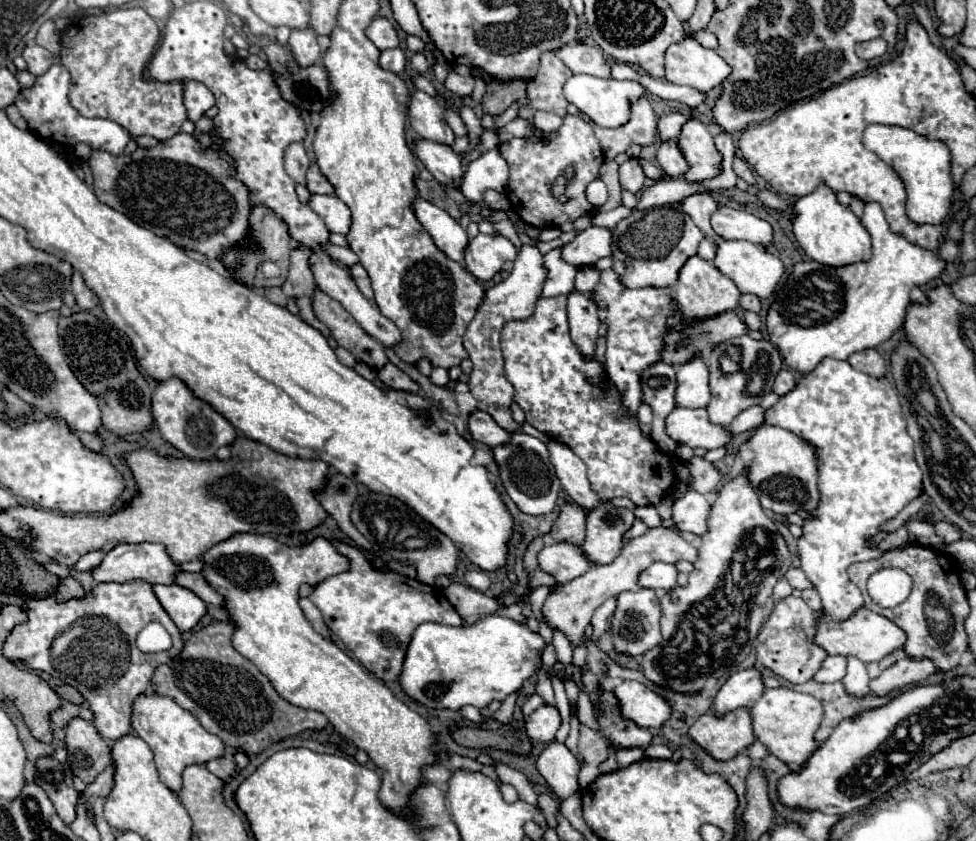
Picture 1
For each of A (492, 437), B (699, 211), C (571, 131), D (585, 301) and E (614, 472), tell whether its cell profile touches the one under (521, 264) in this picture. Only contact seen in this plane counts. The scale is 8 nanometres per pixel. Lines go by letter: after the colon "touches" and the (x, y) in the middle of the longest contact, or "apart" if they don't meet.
A: touches (495, 420)
B: apart
C: touches (533, 225)
D: apart
E: touches (501, 350)

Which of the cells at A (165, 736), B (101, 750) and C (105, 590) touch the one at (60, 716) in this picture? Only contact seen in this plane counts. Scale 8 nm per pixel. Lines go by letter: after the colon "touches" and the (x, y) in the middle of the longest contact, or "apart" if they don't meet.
A: apart
B: touches (78, 717)
C: touches (91, 710)

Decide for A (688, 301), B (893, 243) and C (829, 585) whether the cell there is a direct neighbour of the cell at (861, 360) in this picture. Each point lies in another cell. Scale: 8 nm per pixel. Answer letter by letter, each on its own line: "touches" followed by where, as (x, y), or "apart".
A: apart
B: touches (861, 350)
C: touches (863, 372)

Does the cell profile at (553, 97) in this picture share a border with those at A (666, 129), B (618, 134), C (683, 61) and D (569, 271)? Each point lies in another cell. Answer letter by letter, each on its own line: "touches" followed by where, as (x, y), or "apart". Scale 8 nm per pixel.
A: apart
B: apart
C: apart
D: apart

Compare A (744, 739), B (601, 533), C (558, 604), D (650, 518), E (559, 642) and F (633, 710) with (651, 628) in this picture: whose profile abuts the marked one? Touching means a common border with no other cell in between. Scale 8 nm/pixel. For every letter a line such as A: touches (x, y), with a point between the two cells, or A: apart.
A: apart
B: apart
C: touches (628, 590)
D: apart
E: apart
F: apart

